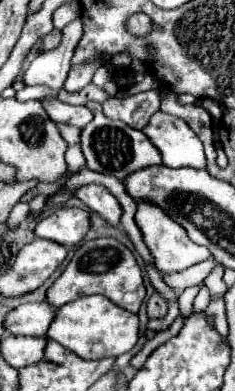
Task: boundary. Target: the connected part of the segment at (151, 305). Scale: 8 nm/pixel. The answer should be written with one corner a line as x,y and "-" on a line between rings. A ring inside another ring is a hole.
154,293
148,301
148,319
162,319
167,313
168,304
158,293

